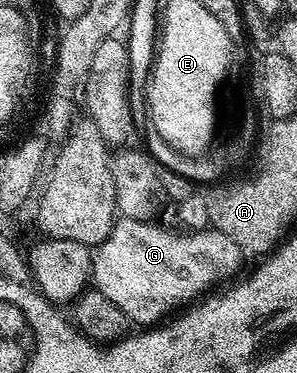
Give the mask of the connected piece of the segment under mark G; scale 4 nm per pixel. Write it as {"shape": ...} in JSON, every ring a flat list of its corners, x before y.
{"shape":[[118,218,105,242,98,243,92,252,92,286,119,305,133,325,158,324,174,309,190,304,217,285,212,283,228,280,228,275,239,270,243,262,239,245,227,233,206,229,176,235,155,224,144,219]]}

